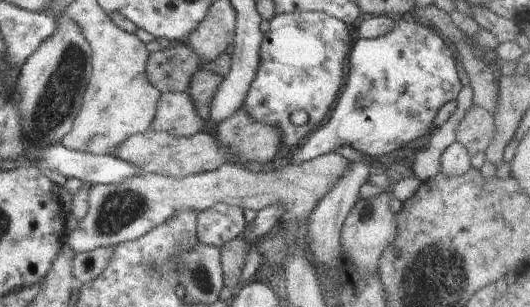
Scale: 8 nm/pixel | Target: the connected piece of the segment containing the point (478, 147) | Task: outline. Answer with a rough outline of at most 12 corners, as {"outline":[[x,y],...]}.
{"outline":[[472,104],[457,124],[457,141],[473,157],[495,135],[490,111]]}

